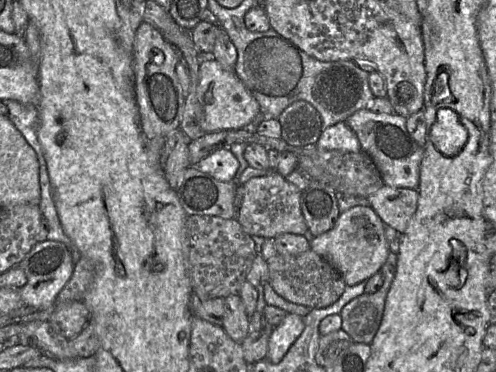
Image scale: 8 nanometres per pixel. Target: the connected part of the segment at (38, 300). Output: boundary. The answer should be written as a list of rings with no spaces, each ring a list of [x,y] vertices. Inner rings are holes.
[[[53,240],[37,242],[19,264],[27,276],[27,283],[18,289],[24,304],[39,309],[54,308],[59,292],[73,273],[74,265],[70,251],[63,243]]]

